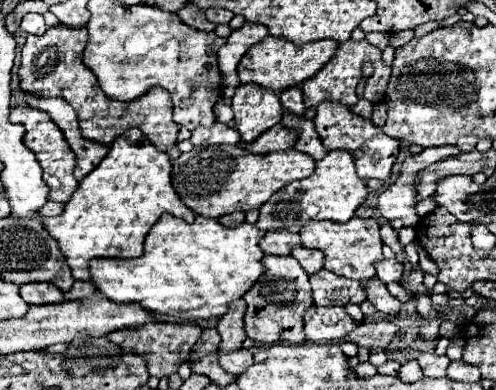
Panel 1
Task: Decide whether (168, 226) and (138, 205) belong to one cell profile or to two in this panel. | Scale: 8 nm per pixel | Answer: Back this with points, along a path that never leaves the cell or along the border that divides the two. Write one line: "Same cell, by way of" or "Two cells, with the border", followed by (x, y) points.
Two cells, with the border (141, 256), (147, 234), (164, 213), (169, 213), (171, 216), (179, 218), (179, 220), (186, 221), (186, 223), (194, 222), (195, 216)

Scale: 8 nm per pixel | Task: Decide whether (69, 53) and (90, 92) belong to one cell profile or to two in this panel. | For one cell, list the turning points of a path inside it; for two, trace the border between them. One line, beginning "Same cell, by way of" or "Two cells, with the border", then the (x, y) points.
Same cell, by way of (79, 71)

